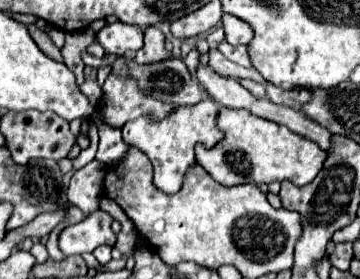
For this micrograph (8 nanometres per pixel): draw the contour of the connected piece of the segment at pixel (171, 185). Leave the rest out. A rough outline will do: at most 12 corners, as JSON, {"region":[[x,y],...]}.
{"region":[[218,103],[174,107],[122,127],[148,155],[154,183],[176,193],[194,163],[194,145],[214,147]]}

